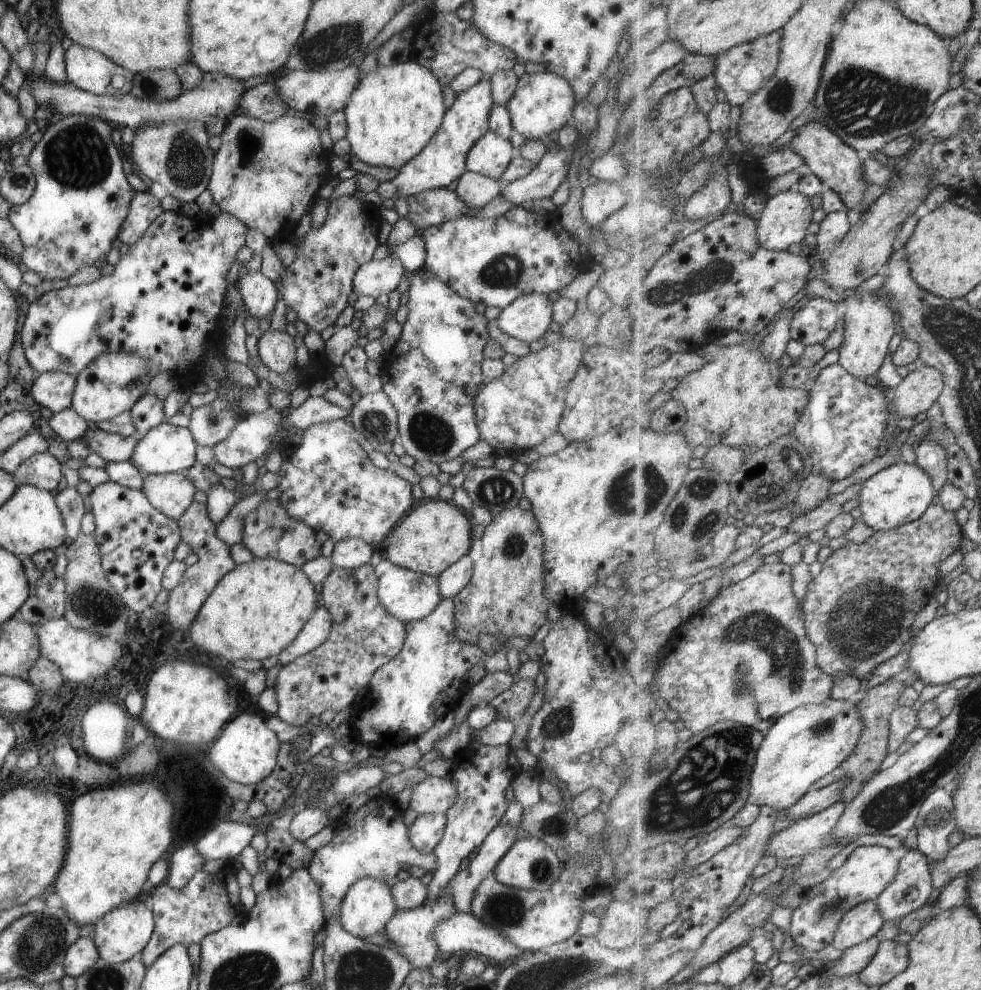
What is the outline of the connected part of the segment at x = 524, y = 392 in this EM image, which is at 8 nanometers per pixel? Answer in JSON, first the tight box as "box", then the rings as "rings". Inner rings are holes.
{"box":[474,338,585,450],"rings":[[[561,338],[537,352],[518,357],[513,364],[474,393],[474,413],[480,439],[495,450],[529,450],[556,432],[565,393],[585,350],[585,341]]]}

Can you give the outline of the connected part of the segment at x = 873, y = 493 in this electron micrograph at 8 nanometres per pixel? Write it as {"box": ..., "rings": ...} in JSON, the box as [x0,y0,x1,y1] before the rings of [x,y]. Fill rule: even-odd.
{"box":[859,462,936,531],"rings":[[[898,462],[885,467],[863,483],[859,496],[862,520],[875,531],[890,531],[923,517],[936,496],[932,478],[920,466]]]}

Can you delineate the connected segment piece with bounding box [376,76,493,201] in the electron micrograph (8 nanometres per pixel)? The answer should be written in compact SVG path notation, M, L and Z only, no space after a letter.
M488 76L481 77L473 86L458 94L443 115L439 128L429 139L429 142L398 168L392 180L380 182L376 192L381 200L420 193L422 190L451 187L465 172L465 157L473 143L488 129L488 116L492 105L490 80Z

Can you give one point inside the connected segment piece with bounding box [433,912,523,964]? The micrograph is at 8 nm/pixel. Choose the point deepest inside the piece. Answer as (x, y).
(461, 933)

